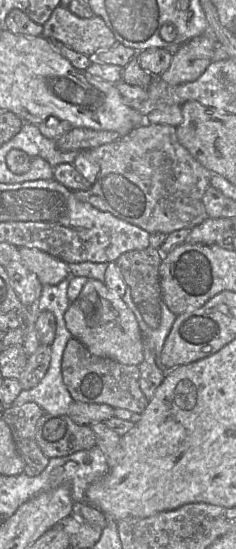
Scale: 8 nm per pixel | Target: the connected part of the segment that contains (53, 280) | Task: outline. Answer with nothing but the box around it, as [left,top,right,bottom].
[19,247,70,285]

